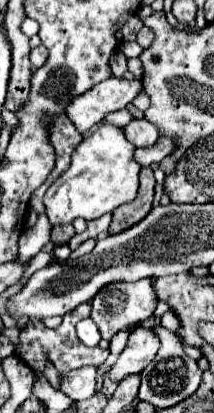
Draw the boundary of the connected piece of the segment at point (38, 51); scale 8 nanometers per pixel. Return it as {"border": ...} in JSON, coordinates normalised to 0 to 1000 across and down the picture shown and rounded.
{"border":[[[178,111],[140,126],[140,150],[150,150],[150,165],[187,165],[224,140],[224,121],[206,111]]]}

